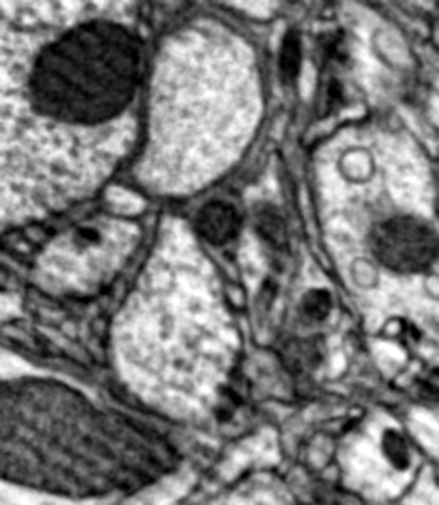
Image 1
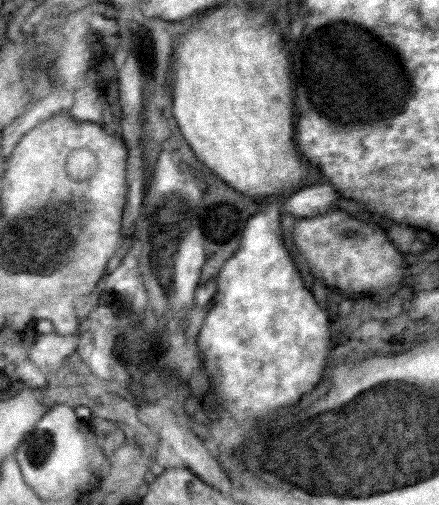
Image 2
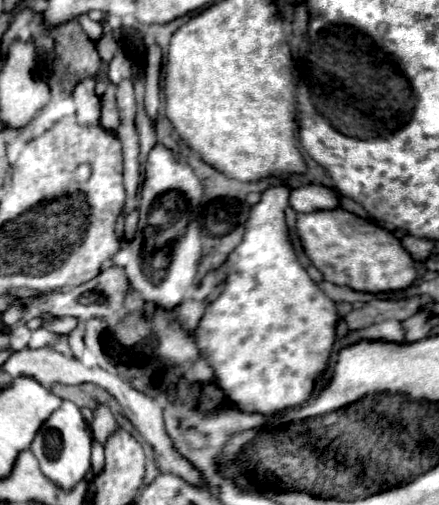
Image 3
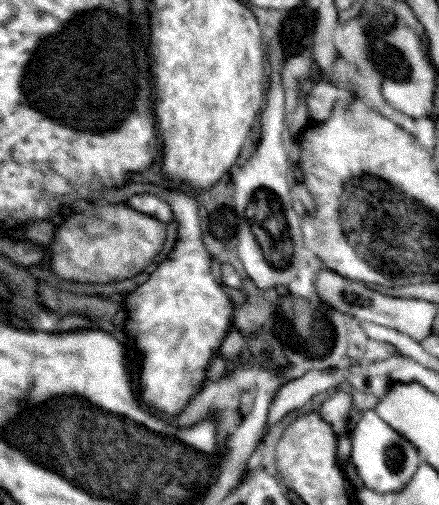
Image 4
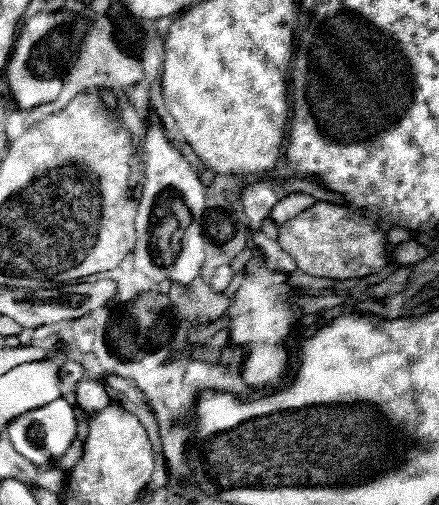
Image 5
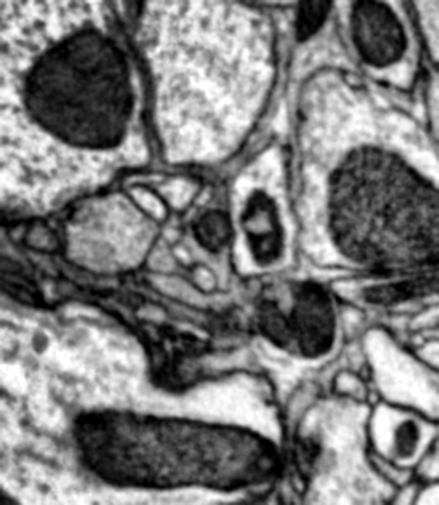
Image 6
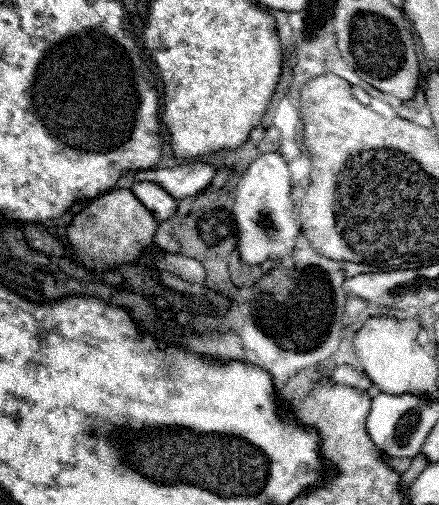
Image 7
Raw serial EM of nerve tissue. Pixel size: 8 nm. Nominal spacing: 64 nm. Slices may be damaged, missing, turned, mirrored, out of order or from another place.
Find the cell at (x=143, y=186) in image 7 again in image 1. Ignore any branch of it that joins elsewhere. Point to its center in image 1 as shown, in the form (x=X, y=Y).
(x=118, y=200)

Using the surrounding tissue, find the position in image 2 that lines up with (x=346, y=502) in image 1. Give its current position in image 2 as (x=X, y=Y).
(x=92, y=502)

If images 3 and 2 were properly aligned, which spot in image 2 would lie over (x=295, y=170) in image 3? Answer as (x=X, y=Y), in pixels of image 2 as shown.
(x=288, y=176)

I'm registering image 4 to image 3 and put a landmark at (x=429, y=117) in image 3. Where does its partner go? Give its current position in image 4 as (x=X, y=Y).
(x=10, y=99)

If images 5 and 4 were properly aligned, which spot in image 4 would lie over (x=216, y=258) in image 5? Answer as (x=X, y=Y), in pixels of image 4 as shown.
(x=228, y=254)

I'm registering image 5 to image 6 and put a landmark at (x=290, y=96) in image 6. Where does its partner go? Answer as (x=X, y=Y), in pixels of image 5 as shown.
(x=143, y=102)

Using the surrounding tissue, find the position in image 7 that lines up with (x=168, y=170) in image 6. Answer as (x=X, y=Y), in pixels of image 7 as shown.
(x=173, y=166)

